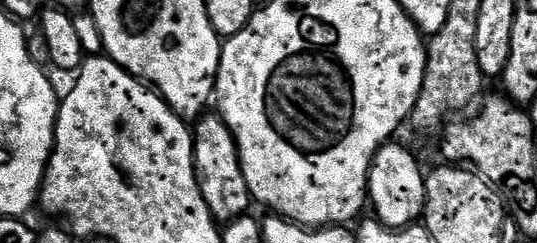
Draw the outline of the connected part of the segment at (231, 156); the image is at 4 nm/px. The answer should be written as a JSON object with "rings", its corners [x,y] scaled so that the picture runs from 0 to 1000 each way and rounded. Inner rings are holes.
{"rings":[[[384,469],[359,514],[358,556],[361,695],[369,720],[372,798],[380,798],[380,831],[387,831],[391,877],[408,914],[426,914],[460,885],[467,868],[469,811],[462,782],[462,749],[454,733],[443,593],[436,556],[428,547],[428,527],[413,498],[412,477]]]}

